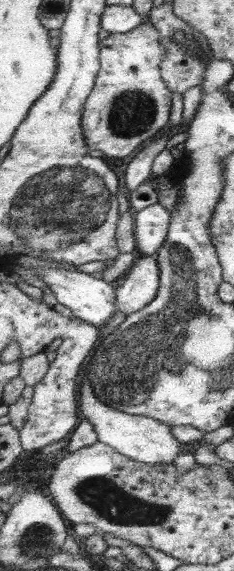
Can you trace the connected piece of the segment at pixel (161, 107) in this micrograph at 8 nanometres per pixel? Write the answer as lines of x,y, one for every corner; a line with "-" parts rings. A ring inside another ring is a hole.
144,22
135,31
127,34
111,33
101,41
102,70
83,111
83,128
88,145
93,150
100,150
109,158
133,158
143,148
143,140
151,140
157,134
161,136
169,126
173,91
162,77
162,62
166,58
163,36
153,23

